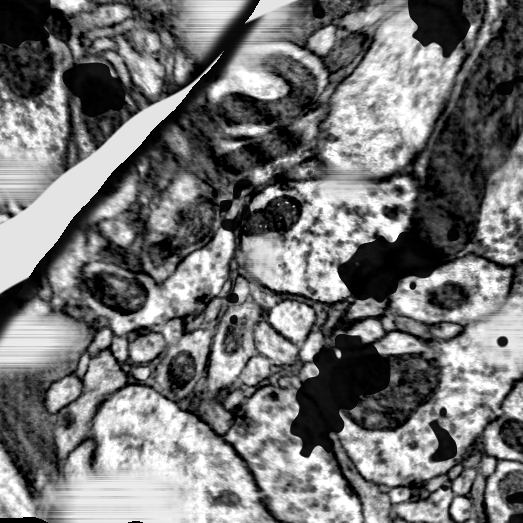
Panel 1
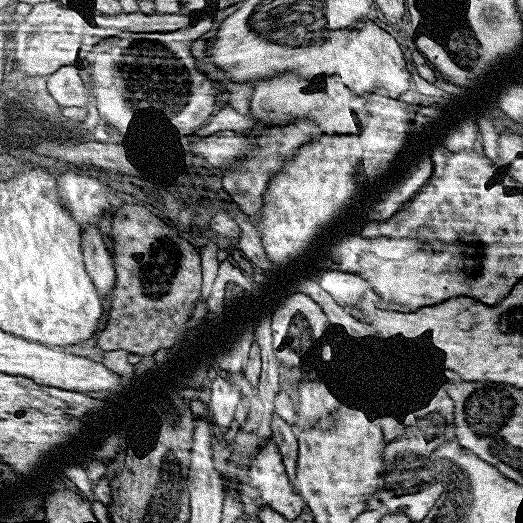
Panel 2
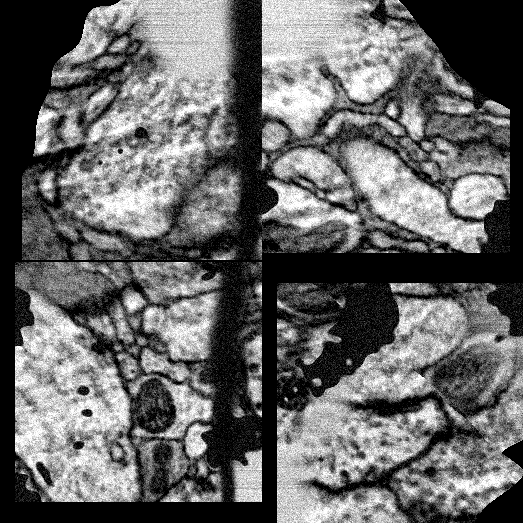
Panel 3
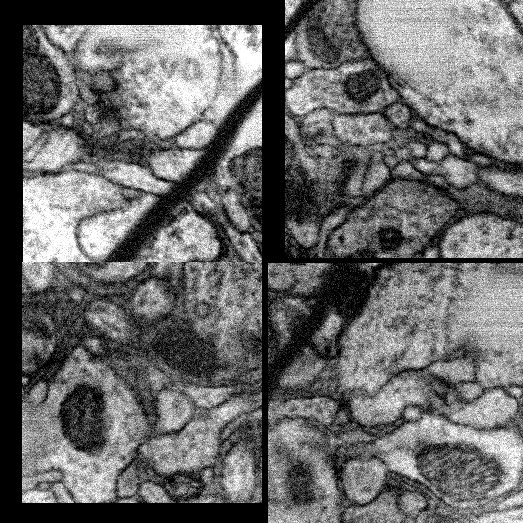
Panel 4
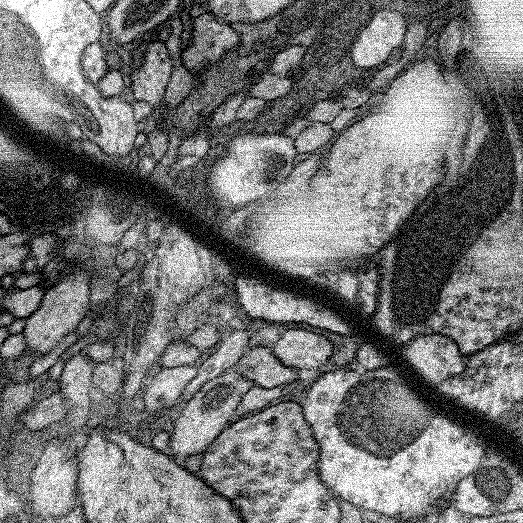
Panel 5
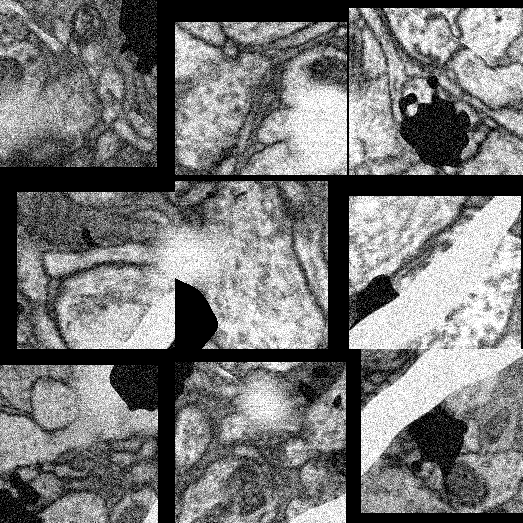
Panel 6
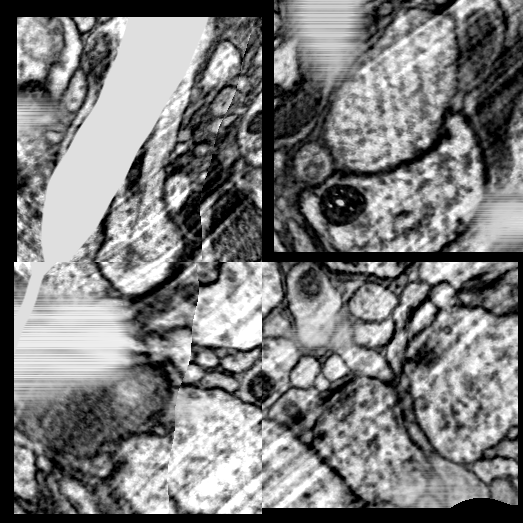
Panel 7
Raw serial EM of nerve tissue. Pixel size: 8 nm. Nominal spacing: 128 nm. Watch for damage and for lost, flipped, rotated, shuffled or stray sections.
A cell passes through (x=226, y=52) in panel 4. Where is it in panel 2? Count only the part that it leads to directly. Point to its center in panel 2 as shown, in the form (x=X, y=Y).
(x=286, y=439)

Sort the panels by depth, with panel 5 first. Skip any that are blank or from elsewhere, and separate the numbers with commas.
5, 1, 7, 3, 6, 4, 2

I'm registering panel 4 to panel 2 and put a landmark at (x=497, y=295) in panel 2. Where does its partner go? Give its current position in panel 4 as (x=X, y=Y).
(x=29, y=192)

